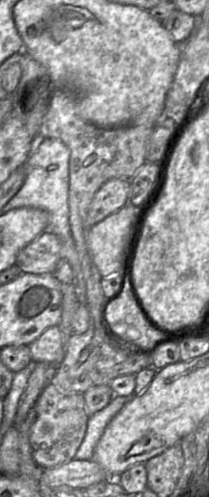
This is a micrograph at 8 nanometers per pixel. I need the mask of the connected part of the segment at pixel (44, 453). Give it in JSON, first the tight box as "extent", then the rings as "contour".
{"extent":[29,383,89,469],"contour":[[[48,383],[38,396],[34,406],[34,422],[29,431],[32,456],[42,469],[53,468],[75,459],[76,452],[86,434],[89,415],[82,393],[61,393]]]}

